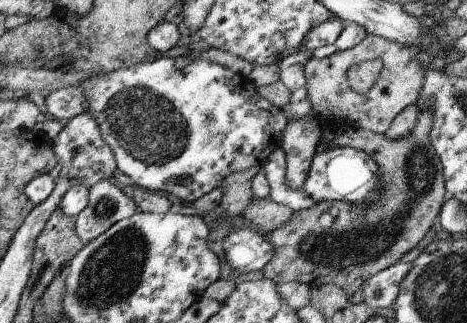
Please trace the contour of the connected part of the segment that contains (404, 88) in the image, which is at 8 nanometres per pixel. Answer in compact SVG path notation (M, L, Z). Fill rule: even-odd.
M366 35L359 45L347 50L338 50L325 59L312 58L303 67L307 101L311 103L313 119L322 124L331 119L353 119L357 126L372 133L385 134L392 127L393 120L409 105L416 105L424 90L425 55L421 47L409 47L401 43L393 43L377 35ZM381 59L384 70L377 82L367 93L357 92L348 84L348 72L359 62Z

